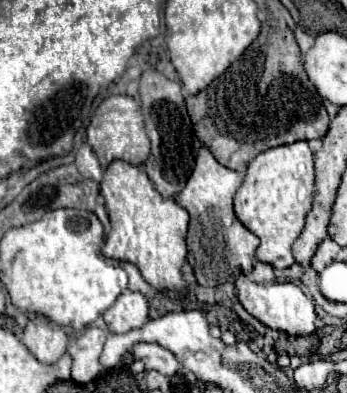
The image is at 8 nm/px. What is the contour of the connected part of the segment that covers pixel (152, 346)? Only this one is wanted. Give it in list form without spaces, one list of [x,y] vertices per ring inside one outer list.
[[[136,343],[132,349],[132,355],[144,363],[146,371],[156,369],[164,375],[174,375],[182,367],[176,355],[172,355],[172,351],[164,349],[158,343]]]

